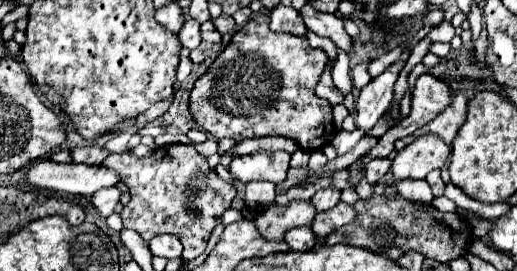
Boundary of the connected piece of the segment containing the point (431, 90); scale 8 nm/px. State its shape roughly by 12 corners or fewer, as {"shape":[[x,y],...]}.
{"shape":[[430,74],[414,86],[410,114],[392,126],[366,156],[348,168],[360,168],[386,158],[398,138],[428,124],[446,106],[452,90]]}

